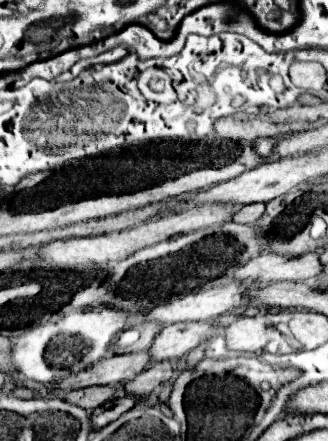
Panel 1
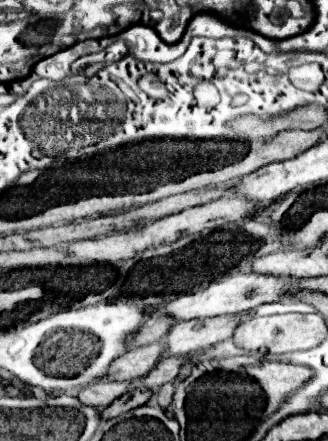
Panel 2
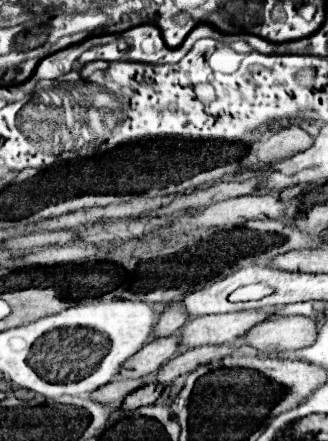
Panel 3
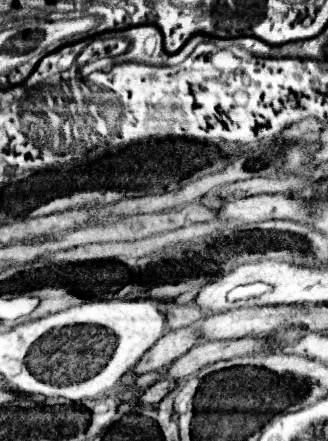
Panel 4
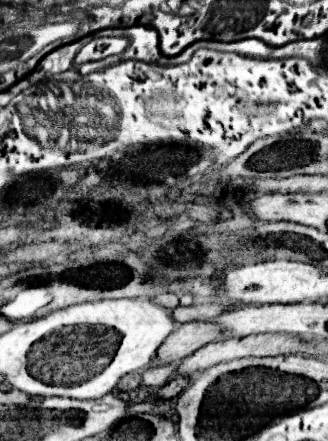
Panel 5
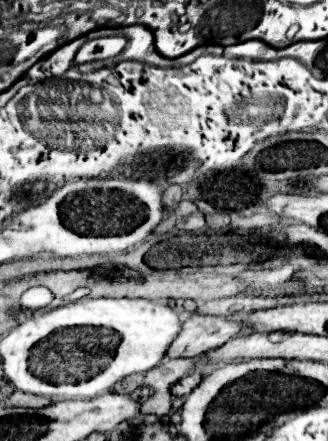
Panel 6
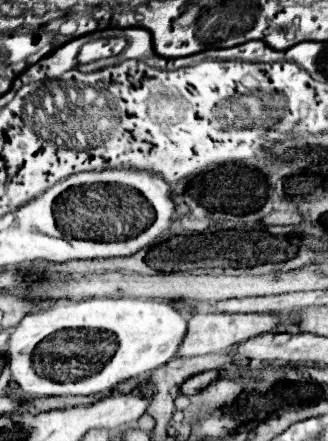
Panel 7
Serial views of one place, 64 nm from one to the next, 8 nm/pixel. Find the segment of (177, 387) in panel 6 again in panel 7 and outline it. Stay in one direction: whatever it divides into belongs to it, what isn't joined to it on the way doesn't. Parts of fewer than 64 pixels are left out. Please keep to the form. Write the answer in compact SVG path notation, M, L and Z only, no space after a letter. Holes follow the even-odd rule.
M208 370L208 372L200 372L200 374L196 374L196 376L192 376L192 378L188 378L184 384L182 384L182 394L186 394L186 396L192 396L192 394L198 394L200 390L204 390L206 386L210 386L212 382L216 382L218 378L220 378L220 374L224 374L226 370Z

